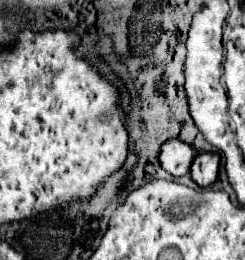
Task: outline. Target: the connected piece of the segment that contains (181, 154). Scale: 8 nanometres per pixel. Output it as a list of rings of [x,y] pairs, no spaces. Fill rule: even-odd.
[[[170,139],[166,145],[162,145],[158,161],[164,171],[168,171],[172,177],[182,177],[190,171],[190,163],[194,159],[194,147],[188,143],[182,143],[180,139]]]

